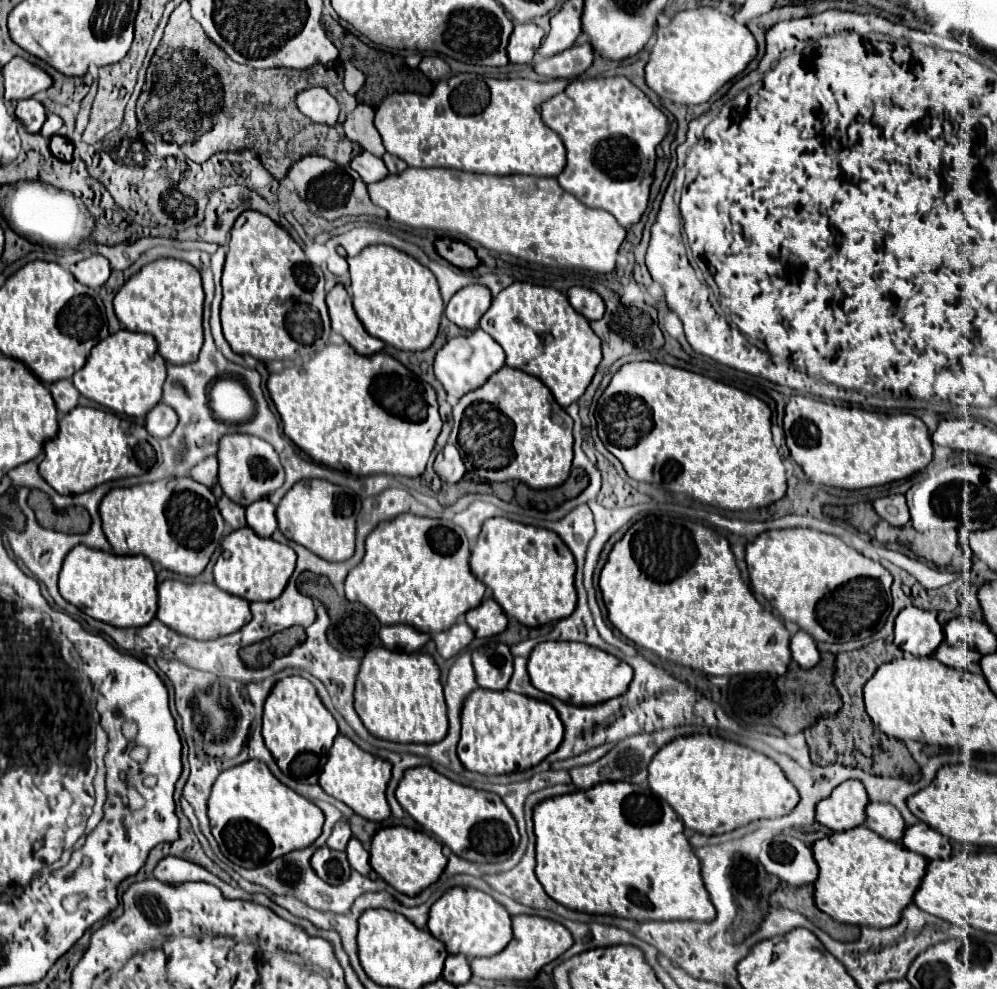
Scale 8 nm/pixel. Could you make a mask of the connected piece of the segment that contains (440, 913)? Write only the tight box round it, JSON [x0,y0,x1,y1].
[427,886,513,960]

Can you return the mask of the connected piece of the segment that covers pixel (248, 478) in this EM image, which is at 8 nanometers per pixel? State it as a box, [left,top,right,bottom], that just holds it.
[219,434,283,508]

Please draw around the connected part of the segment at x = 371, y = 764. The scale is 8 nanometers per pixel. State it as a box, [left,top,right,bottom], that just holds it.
[319,734,391,822]

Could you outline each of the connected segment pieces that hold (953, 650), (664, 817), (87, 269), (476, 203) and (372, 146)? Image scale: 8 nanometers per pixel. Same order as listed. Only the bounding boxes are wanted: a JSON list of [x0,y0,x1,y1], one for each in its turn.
[[935,642,981,674],[533,782,715,922],[69,254,111,288],[367,168,625,272],[343,103,385,156]]

